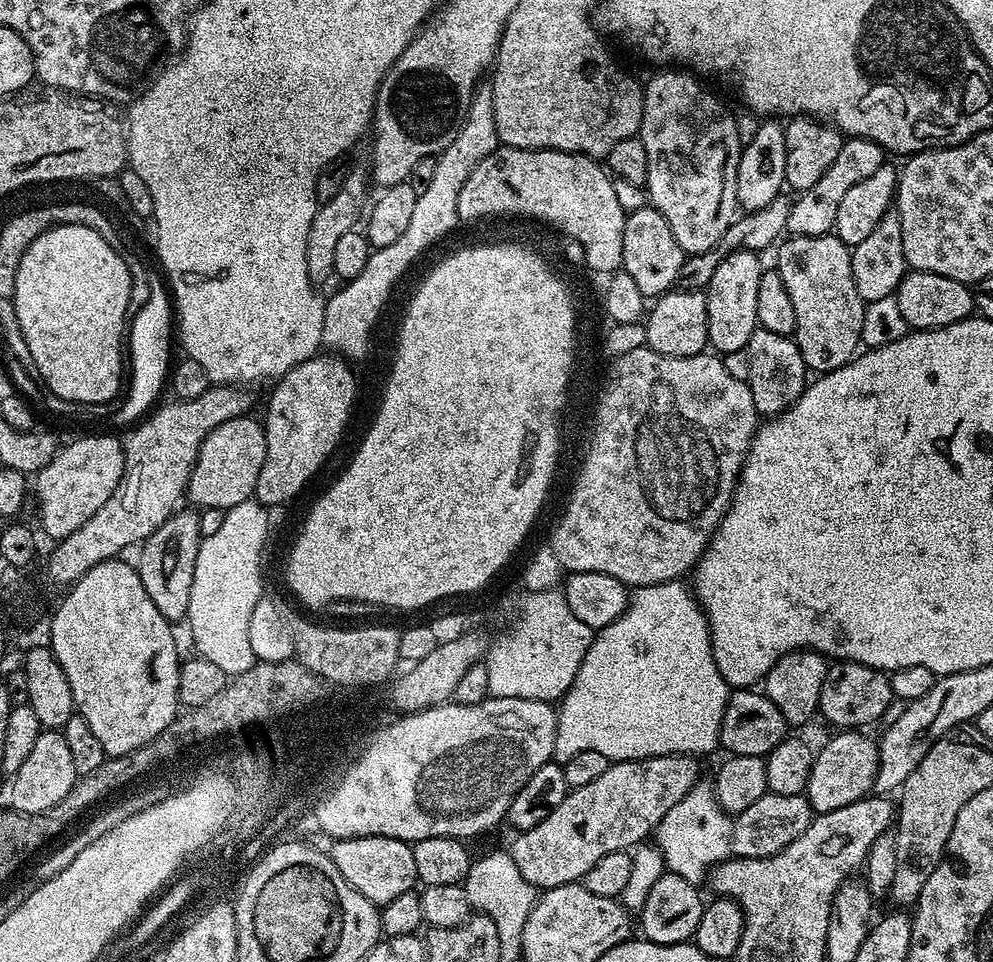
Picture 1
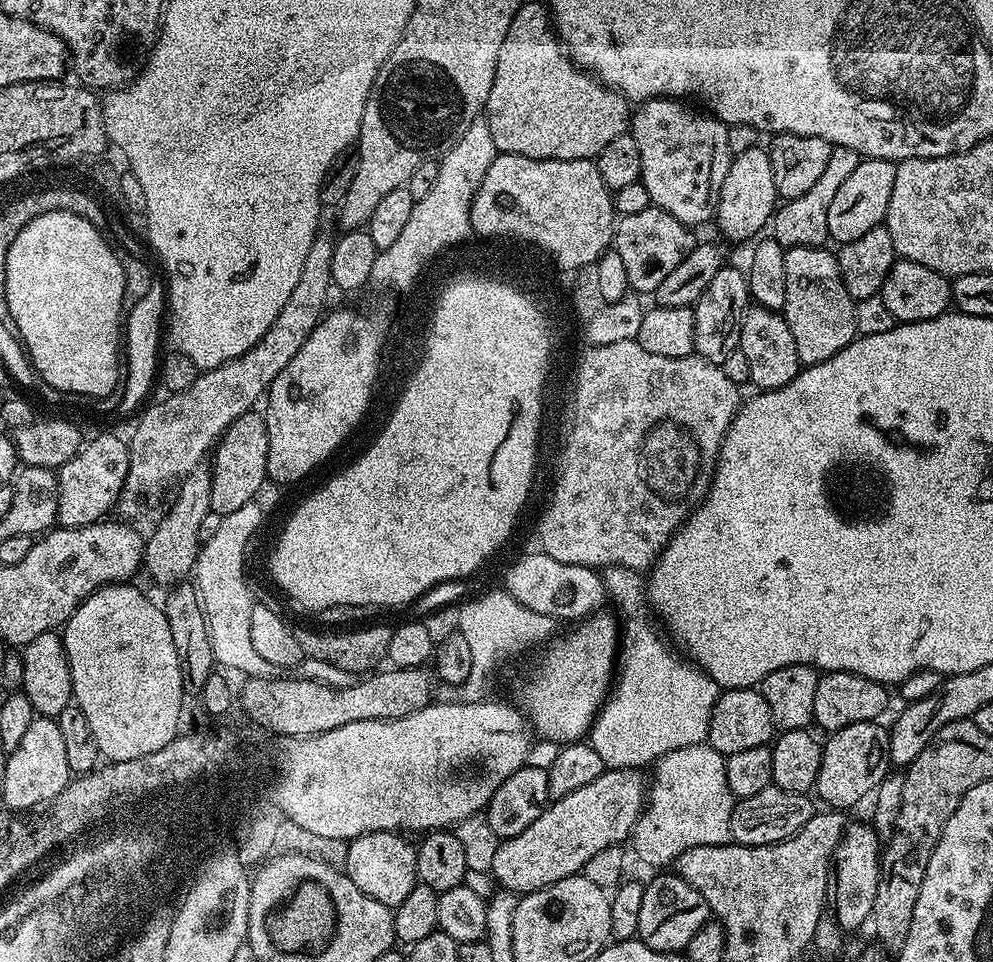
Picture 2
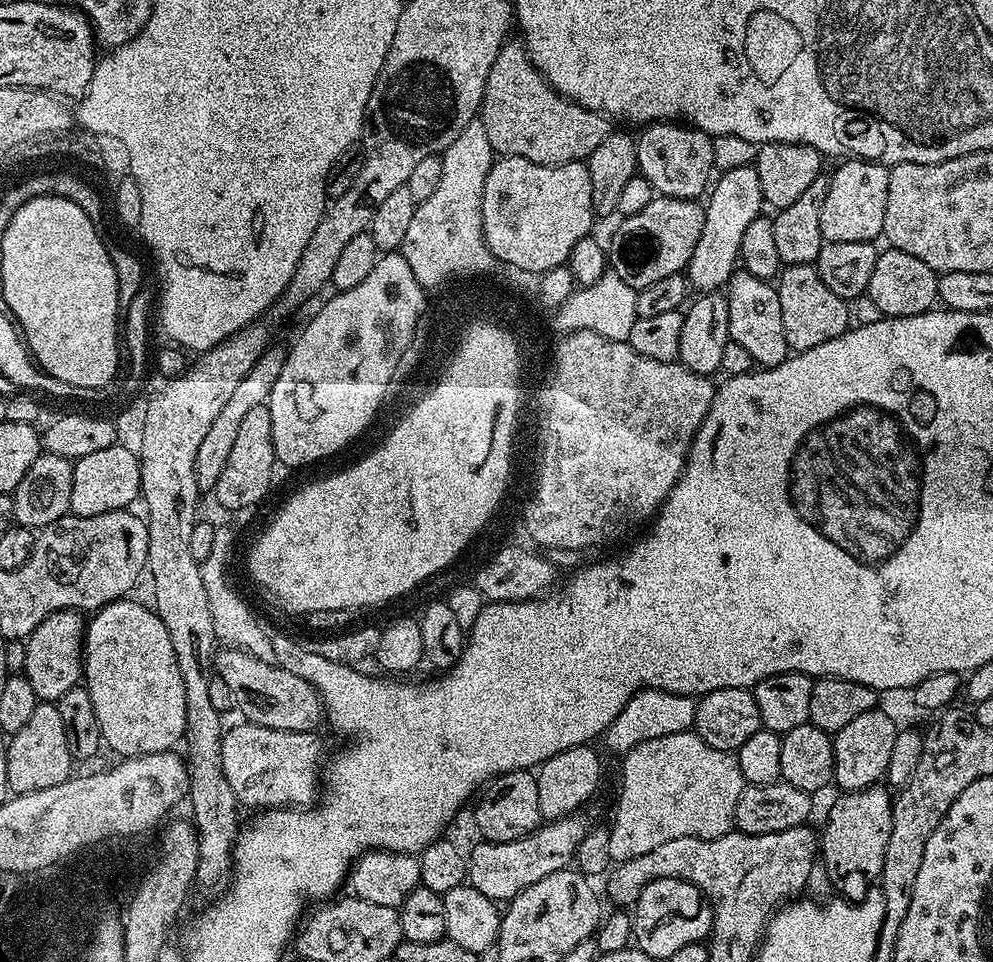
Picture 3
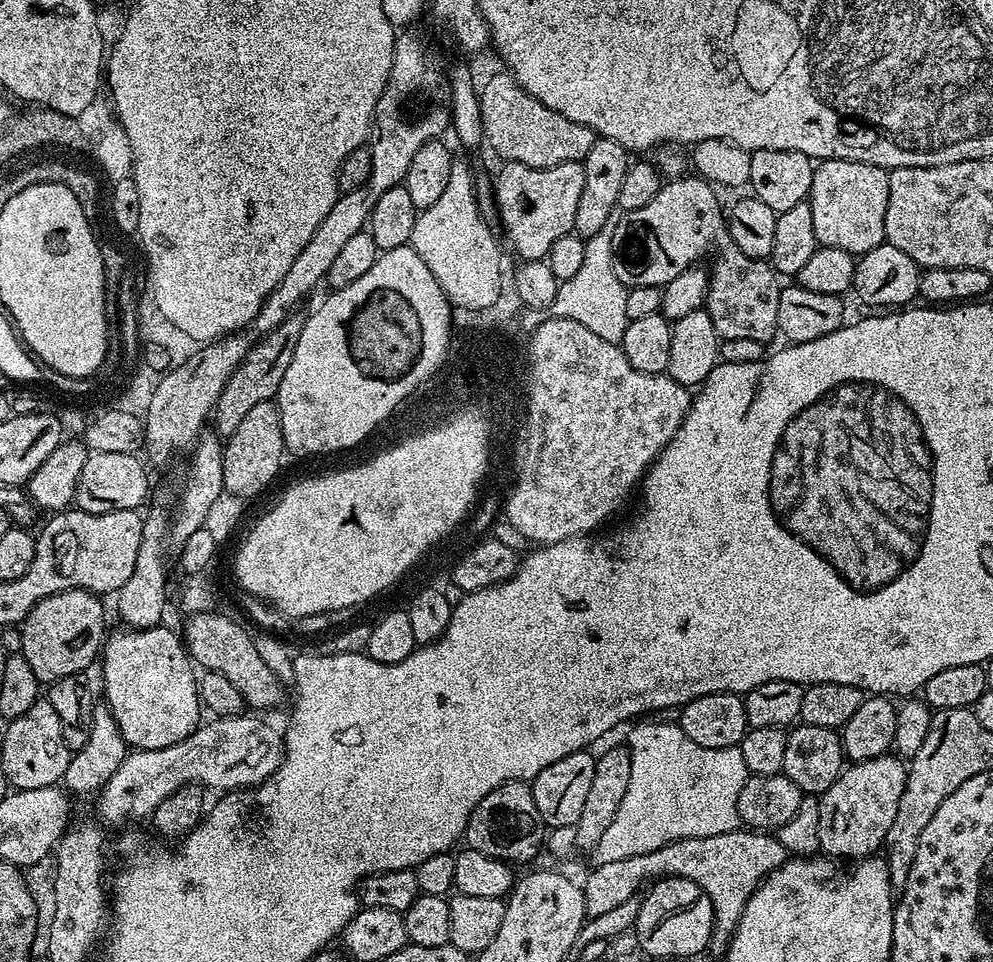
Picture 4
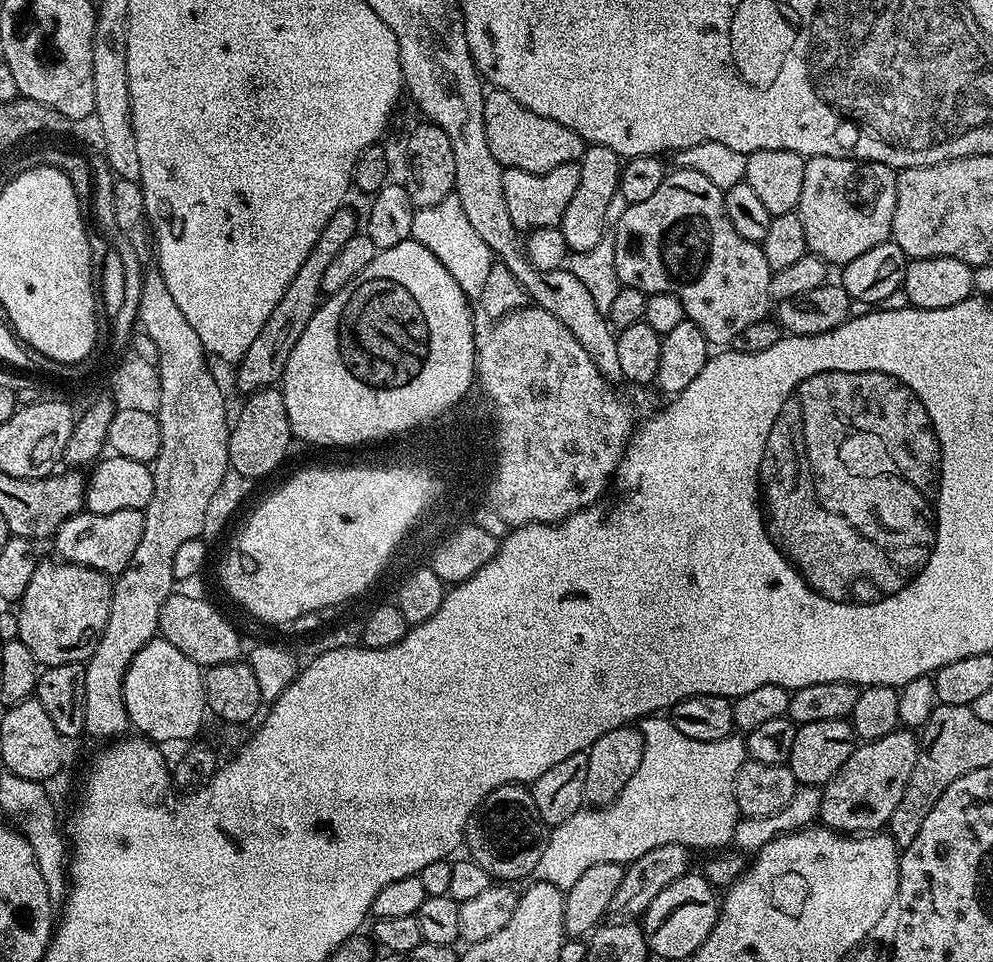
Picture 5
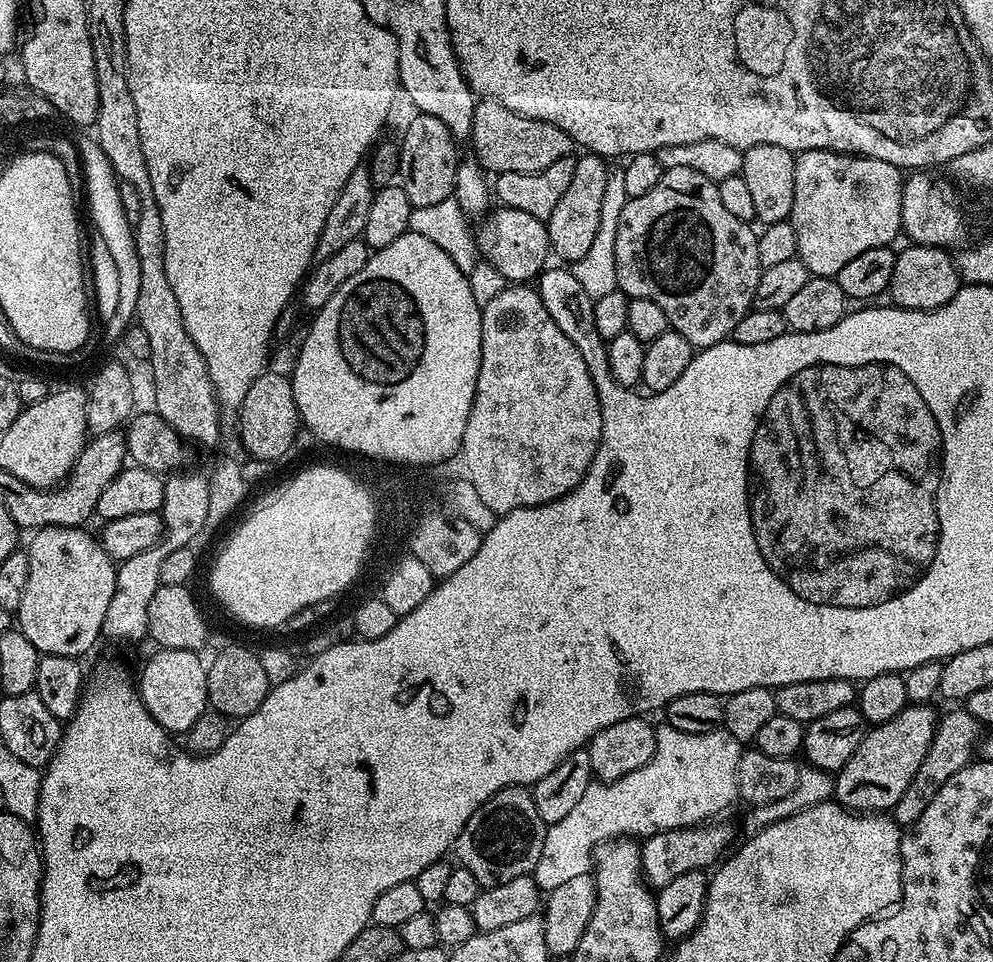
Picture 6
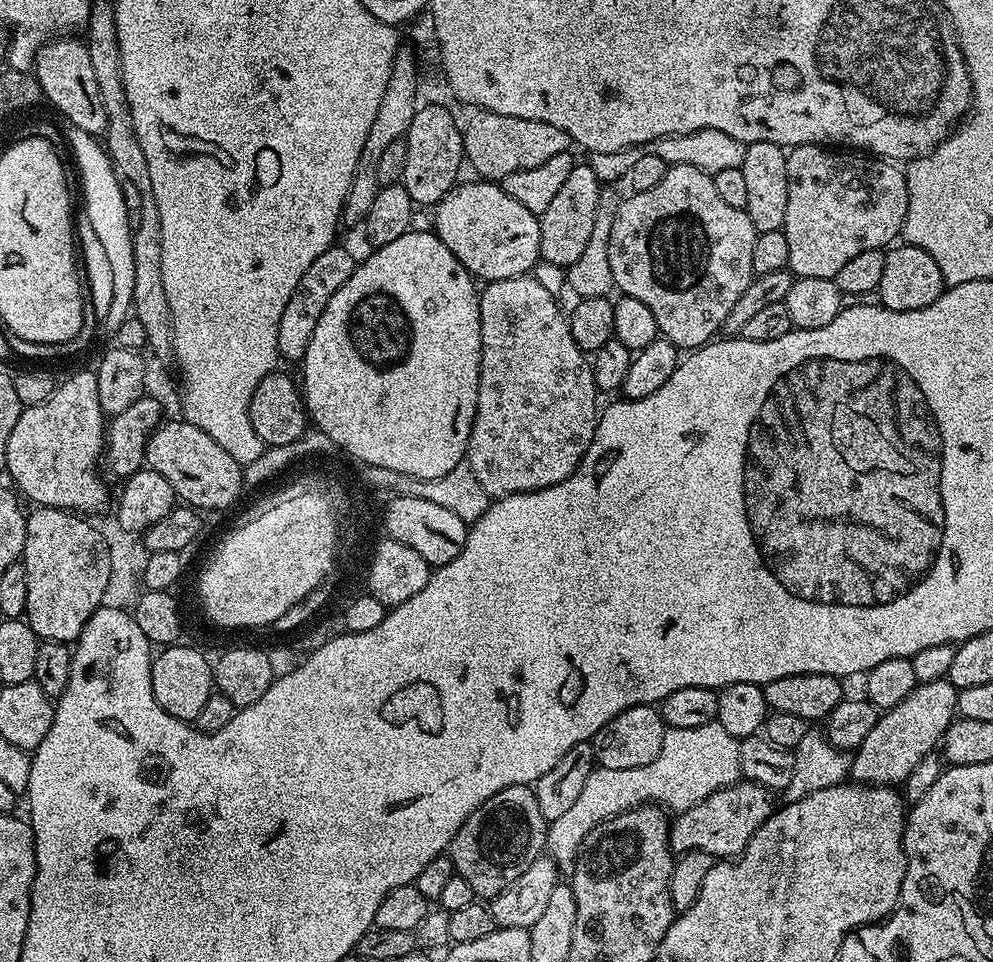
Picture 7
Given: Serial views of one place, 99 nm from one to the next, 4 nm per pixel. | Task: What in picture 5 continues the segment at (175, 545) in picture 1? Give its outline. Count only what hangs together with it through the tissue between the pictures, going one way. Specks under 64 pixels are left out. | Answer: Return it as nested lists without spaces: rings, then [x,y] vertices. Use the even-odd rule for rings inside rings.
[[[341,206],[334,214],[334,218],[326,222],[326,230],[318,234],[318,242],[314,242],[314,250],[310,250],[306,262],[302,262],[302,267],[298,269],[298,274],[294,274],[294,282],[286,286],[278,306],[274,306],[270,318],[266,318],[266,326],[262,326],[258,338],[250,342],[250,350],[246,350],[244,357],[235,365],[238,391],[251,394],[260,392],[263,388],[279,385],[283,381],[290,350],[294,350],[298,338],[302,338],[302,330],[306,330],[310,318],[314,318],[316,309],[322,303],[320,287],[322,278],[330,267],[330,261],[342,251],[342,246],[346,246],[346,242],[350,242],[350,238],[356,235],[358,235],[358,228],[356,228],[355,214],[348,209],[348,206]]]

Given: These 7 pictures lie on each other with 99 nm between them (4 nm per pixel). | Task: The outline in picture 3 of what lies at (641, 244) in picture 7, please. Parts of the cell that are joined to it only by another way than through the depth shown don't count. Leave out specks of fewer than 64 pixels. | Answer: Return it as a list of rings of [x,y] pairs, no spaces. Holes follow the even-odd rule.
[[[657,195],[646,206],[646,210],[639,214],[623,217],[619,221],[616,233],[612,236],[612,248],[607,249],[608,263],[611,271],[616,273],[618,278],[626,282],[627,286],[637,290],[650,286],[650,282],[658,282],[666,278],[666,274],[684,272],[687,269],[690,258],[694,254],[694,246],[698,246],[698,238],[702,234],[704,225],[704,209],[696,200],[679,200],[669,196]],[[737,270],[733,272],[726,288],[728,301],[728,335],[738,346],[746,346],[750,358],[761,369],[773,368],[787,360],[790,349],[786,342],[786,334],[782,330],[782,306],[778,302],[775,287],[762,278],[754,278],[754,274]]]

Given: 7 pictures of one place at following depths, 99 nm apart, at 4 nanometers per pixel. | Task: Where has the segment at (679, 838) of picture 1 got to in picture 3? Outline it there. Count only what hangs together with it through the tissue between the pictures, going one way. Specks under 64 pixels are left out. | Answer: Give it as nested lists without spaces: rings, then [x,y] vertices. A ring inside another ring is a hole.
[[[689,730],[666,734],[666,738],[650,738],[650,742],[642,742],[623,753],[622,760],[624,773],[620,776],[620,801],[616,804],[616,817],[608,828],[608,849],[613,861],[623,862],[638,854],[650,854],[650,850],[662,846],[662,842],[670,842],[670,838],[693,836],[713,840],[733,831],[738,798],[746,787],[733,753],[706,746],[695,731]]]

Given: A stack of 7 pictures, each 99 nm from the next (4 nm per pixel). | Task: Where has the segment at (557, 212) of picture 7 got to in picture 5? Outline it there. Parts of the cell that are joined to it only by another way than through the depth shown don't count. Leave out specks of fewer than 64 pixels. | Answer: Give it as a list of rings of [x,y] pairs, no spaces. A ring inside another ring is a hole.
[[[588,144],[578,161],[580,177],[578,190],[574,190],[574,198],[570,198],[570,206],[566,206],[566,214],[562,214],[558,225],[562,238],[566,238],[569,253],[590,251],[598,245],[606,233],[606,209],[609,207],[610,198],[620,187],[621,157],[614,150],[606,146]]]

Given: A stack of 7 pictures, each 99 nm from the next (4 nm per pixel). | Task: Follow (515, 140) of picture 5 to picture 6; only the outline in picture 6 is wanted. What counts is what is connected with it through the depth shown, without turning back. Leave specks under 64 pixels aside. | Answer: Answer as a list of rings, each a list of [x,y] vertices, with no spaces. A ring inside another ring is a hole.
[[[483,98],[477,99],[476,102],[471,144],[473,150],[476,151],[474,156],[480,167],[492,174],[541,172],[546,170],[546,166],[554,166],[554,162],[562,162],[562,158],[572,156],[574,152],[572,139],[570,134],[566,134],[566,130],[550,122],[514,114],[514,110],[506,110],[502,102]]]

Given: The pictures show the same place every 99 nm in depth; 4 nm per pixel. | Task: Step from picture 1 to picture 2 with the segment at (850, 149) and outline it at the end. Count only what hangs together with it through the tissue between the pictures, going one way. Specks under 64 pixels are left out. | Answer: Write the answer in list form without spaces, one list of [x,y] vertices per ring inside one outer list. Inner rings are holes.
[[[833,147],[830,163],[826,165],[826,170],[820,175],[818,182],[814,182],[814,186],[810,186],[810,190],[806,190],[806,194],[802,194],[802,198],[783,201],[777,207],[770,221],[770,232],[783,248],[786,250],[798,246],[819,248],[829,243],[826,214],[830,214],[830,201],[833,200],[834,194],[838,194],[842,182],[846,182],[846,178],[850,178],[850,174],[854,174],[854,166],[858,166],[861,159],[859,152],[849,148]]]

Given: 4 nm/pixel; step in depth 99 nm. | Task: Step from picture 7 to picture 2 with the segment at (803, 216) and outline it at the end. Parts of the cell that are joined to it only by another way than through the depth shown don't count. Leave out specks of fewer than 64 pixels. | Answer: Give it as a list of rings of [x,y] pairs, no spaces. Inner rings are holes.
[[[864,158],[858,166],[854,166],[854,174],[842,182],[838,194],[834,194],[830,201],[830,214],[826,214],[829,237],[836,240],[837,245],[854,242],[862,238],[862,234],[885,223],[890,206],[890,190],[894,190],[895,173],[896,164],[891,160]]]

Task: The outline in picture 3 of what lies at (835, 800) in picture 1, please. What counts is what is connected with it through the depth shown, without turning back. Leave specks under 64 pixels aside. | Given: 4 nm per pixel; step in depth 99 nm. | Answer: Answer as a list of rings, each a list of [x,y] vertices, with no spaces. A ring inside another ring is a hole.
[[[873,710],[854,718],[842,730],[835,733],[832,749],[834,750],[834,774],[832,779],[841,793],[861,792],[863,788],[879,785],[885,779],[890,766],[890,753],[894,750],[894,738],[898,731],[886,713]]]

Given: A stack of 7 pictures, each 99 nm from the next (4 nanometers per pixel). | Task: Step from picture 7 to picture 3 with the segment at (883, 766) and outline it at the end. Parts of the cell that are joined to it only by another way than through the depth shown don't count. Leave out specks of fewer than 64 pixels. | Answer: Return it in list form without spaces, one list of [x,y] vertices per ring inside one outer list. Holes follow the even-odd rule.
[[[873,786],[837,797],[828,812],[824,833],[821,831],[818,836],[818,856],[828,875],[829,885],[835,891],[837,888],[843,899],[859,902],[880,879],[886,858],[886,842],[890,842],[894,796],[887,787]]]

